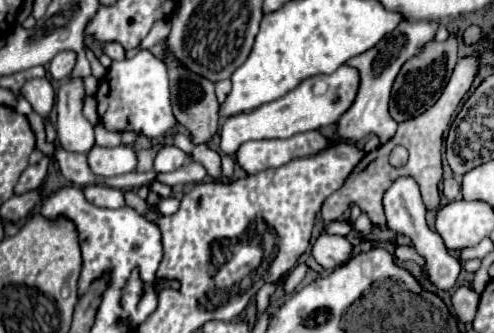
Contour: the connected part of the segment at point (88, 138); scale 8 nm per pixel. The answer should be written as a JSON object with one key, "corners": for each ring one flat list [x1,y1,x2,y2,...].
{"corners":[[67,76,57,92,57,138,69,152,89,152,95,144,93,124,83,116,85,104,83,78]]}

